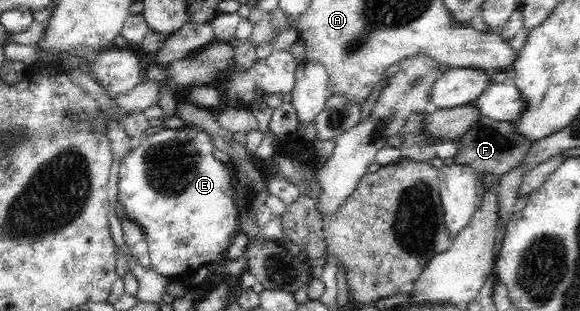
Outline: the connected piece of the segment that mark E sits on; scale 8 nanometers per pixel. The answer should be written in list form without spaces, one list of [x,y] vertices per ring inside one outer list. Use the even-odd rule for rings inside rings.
[[[193,124],[185,125],[184,128],[166,128],[149,136],[144,136],[141,140],[136,141],[132,150],[120,161],[118,173],[119,195],[117,200],[125,210],[125,216],[130,221],[142,228],[143,234],[147,237],[149,243],[149,255],[146,256],[150,261],[150,269],[167,279],[169,278],[189,278],[195,274],[202,266],[210,263],[217,263],[225,258],[225,254],[233,239],[239,233],[238,214],[239,209],[235,200],[235,186],[232,181],[232,171],[229,164],[221,162],[215,158],[215,146],[211,141],[211,136],[204,132],[203,129]]]

